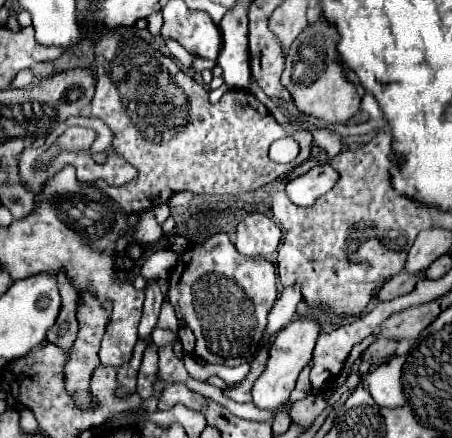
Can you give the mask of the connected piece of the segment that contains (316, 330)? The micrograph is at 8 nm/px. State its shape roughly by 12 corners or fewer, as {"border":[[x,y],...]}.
{"border":[[290,322],[274,336],[266,370],[254,382],[258,408],[290,406],[310,362],[320,324]]}

